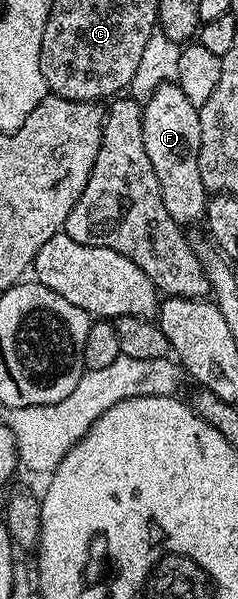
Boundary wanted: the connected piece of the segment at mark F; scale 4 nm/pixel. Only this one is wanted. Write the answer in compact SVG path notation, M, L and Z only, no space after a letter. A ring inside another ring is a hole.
M175 83L161 85L149 97L144 98L141 111L143 123L143 143L147 147L147 159L151 159L151 167L159 179L161 198L167 211L179 223L185 221L200 222L207 208L207 191L203 187L203 179L199 175L199 147L201 132L199 131L199 109L187 100L187 95Z

